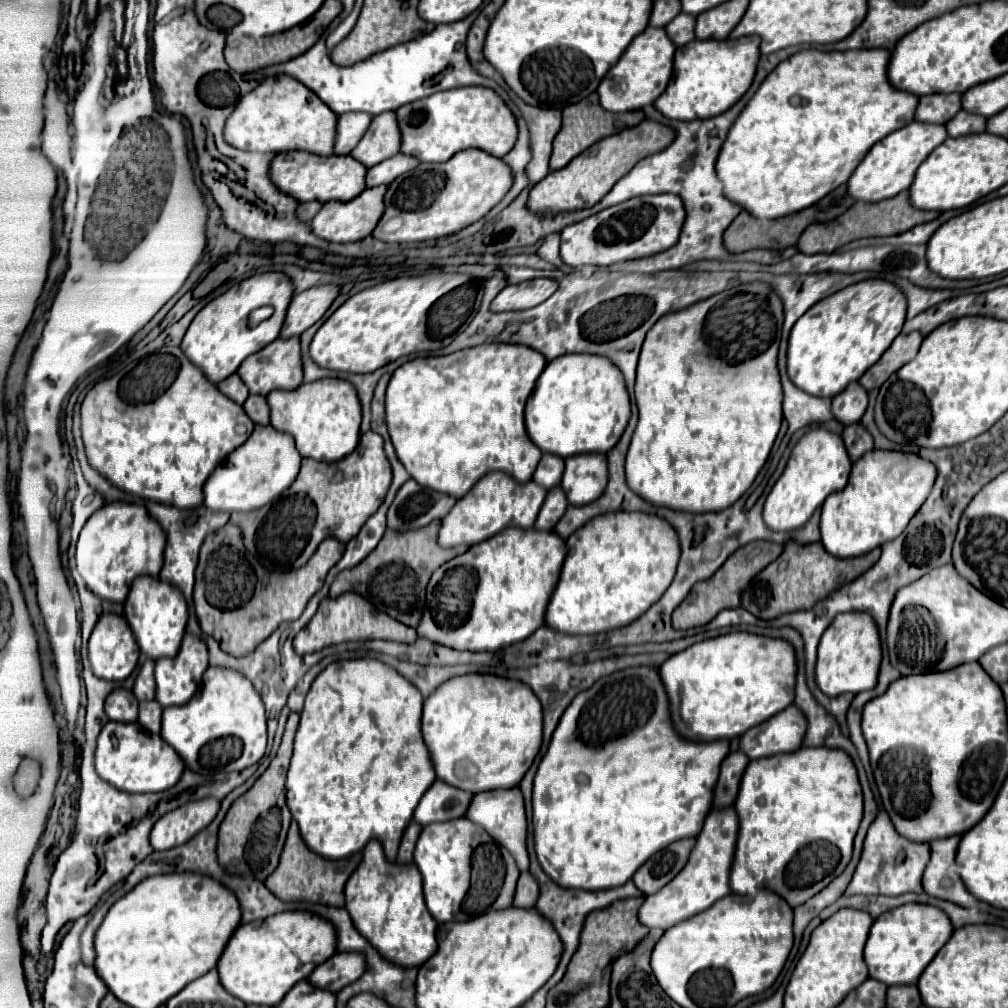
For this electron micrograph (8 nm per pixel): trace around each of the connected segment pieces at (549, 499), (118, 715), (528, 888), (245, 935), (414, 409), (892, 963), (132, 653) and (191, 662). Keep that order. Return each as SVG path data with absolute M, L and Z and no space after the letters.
M560 487L550 489L546 495L546 501L538 513L538 519L534 523L534 529L536 531L554 531L556 523L560 521L560 517L566 511L566 507L568 507L568 501L564 497L564 491Z
M114 689L106 701L106 715L112 721L134 723L138 717L138 701L128 689Z
M522 873L518 879L516 895L514 895L514 907L518 909L532 909L538 899L538 883L530 873Z
M284 911L264 921L240 925L218 959L218 975L224 989L246 1005L274 1007L314 967L336 953L336 931L328 921L306 911Z
M478 345L442 357L418 357L398 367L386 389L386 425L396 457L410 477L432 491L464 497L486 473L504 471L518 483L528 483L542 451L526 435L524 405L546 359L524 345Z
M908 903L888 913L882 913L868 935L864 959L870 971L870 977L882 981L884 985L916 985L918 977L942 945L950 939L954 927L948 921L948 915L932 905Z
M112 613L100 617L100 621L96 623L96 627L90 635L90 641L88 641L88 657L90 657L94 675L104 681L124 681L136 669L140 649L136 645L134 633L128 629L128 623L124 621L124 617L112 615Z
M186 633L180 653L174 659L156 661L156 701L162 707L170 705L184 705L192 699L192 695L198 691L202 683L202 675L208 669L208 649L206 643L190 633Z

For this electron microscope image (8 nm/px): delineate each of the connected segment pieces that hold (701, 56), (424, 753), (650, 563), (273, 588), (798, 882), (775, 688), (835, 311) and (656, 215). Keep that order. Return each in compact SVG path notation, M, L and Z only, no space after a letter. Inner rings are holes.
M742 37L742 39L724 39L724 41L690 41L688 45L684 45L684 49L676 49L674 55L674 75L666 87L666 91L662 93L660 99L656 99L654 107L668 119L676 119L676 121L694 121L694 119L710 119L716 117L724 111L728 111L752 85L754 73L756 73L756 63L760 57L758 51L760 45L760 37Z
M354 659L354 661L338 661L328 665L312 683L308 695L306 695L306 703L302 709L302 717L300 717L300 727L294 739L294 755L292 755L292 763L288 769L288 779L286 779L286 803L288 809L292 813L292 819L298 823L300 827L300 835L304 837L304 843L308 845L308 849L312 849L316 855L324 857L324 859L344 859L352 853L358 853L364 849L364 845L372 839L378 839L384 847L386 859L388 861L396 861L396 853L398 853L398 845L402 839L404 829L408 827L408 823L412 821L412 813L418 805L418 801L422 799L422 795L426 793L426 789L436 781L436 773L432 769L432 761L430 761L430 753L422 741L422 733L420 733L420 719L422 719L422 703L424 699L420 697L420 693L416 693L416 687L400 677L400 673L396 673L390 665L384 665L376 659Z
M646 513L594 517L566 541L568 555L546 609L546 625L566 635L598 635L644 615L674 579L680 543L672 525Z
M232 523L224 525L216 533L208 535L200 549L194 607L202 631L214 637L224 653L232 657L246 657L268 635L272 635L280 623L296 621L302 615L312 595L322 589L328 571L340 561L342 553L344 545L330 537L320 543L304 569L296 569L292 573L272 573L268 585L264 587L254 575L254 565L248 561L240 529Z
M798 749L796 753L782 753L780 757L752 761L744 771L734 807L738 813L740 829L734 863L730 869L732 891L744 895L750 889L766 887L780 895L790 907L798 907L820 893L846 869L852 857L852 841L862 821L862 789L856 767L844 751Z
M728 633L672 655L660 665L660 677L678 735L690 741L720 741L740 737L792 705L796 657L788 641Z
M868 279L860 281L856 285L850 285L832 297L826 297L820 301L820 305L814 305L796 321L790 333L788 343L788 377L790 381L814 397L836 397L842 393L850 383L858 381L880 357L882 353L892 345L892 341L902 331L906 319L906 299L898 287L892 283L880 281L880 279Z
M644 195L620 205L608 207L580 223L570 225L560 233L560 257L568 267L610 267L622 261L636 261L652 257L676 245L682 223L684 223L684 205L678 195Z

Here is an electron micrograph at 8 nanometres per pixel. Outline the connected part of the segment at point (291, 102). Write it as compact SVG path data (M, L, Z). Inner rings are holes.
M288 75L268 77L252 93L244 95L224 127L224 139L228 145L252 153L308 151L326 157L332 155L334 135L336 115L308 87Z

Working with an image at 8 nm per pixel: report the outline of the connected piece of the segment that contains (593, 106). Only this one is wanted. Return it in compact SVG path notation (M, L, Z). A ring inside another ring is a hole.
M596 93L588 95L584 101L570 105L568 109L564 109L562 113L562 129L560 133L554 137L554 149L552 149L552 157L550 157L550 169L558 171L564 165L568 165L576 155L580 155L584 149L588 149L590 145L594 145L596 141L610 137L614 133L618 133L620 129L632 127L636 123L640 123L644 119L642 111L632 111L632 113L608 113L604 109L600 109L598 97Z

